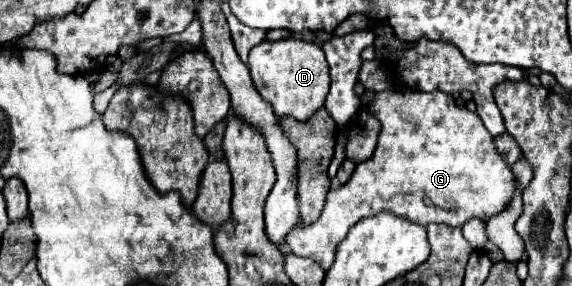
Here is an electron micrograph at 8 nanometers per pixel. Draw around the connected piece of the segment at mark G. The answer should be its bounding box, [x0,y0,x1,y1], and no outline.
[284,88,518,270]

